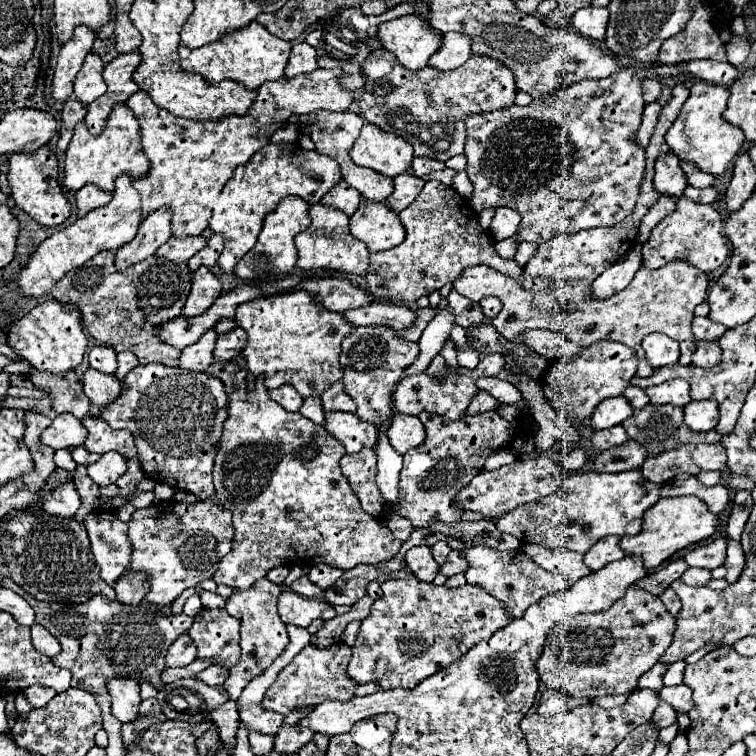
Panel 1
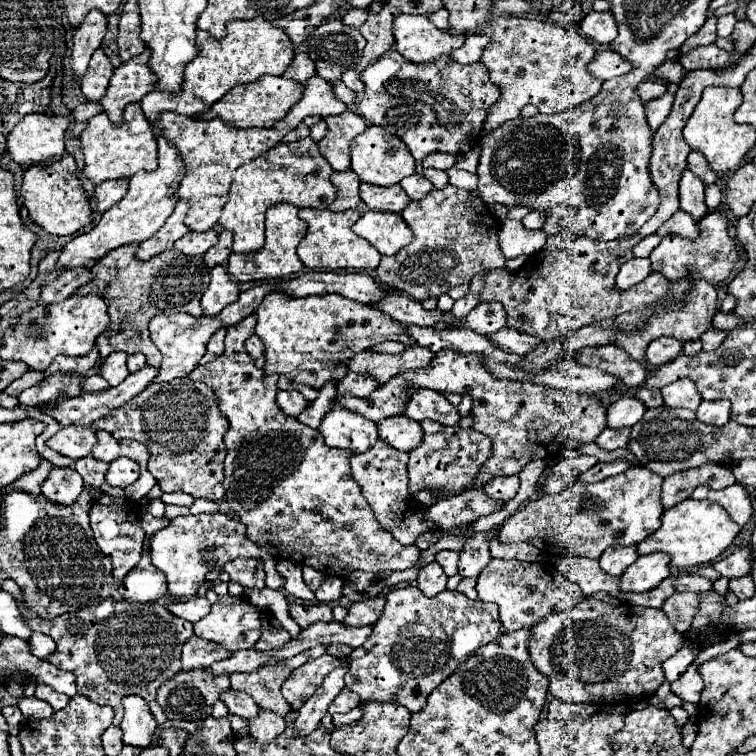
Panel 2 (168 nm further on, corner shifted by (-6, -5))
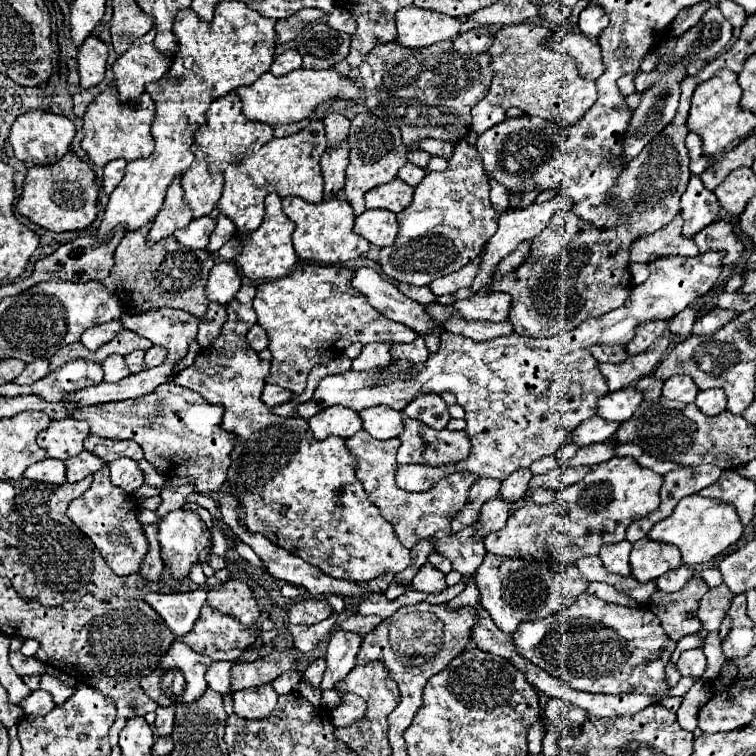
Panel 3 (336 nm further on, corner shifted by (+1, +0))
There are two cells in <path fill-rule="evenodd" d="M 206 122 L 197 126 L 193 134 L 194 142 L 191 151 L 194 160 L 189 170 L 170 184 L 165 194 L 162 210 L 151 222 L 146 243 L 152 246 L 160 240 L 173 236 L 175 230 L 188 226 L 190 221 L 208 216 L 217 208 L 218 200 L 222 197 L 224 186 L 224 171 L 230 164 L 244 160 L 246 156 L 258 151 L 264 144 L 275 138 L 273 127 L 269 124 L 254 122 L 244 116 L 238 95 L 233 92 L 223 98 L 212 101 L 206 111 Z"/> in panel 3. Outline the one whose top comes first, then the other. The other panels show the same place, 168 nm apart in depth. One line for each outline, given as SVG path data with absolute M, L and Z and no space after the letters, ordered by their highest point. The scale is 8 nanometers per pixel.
M234 91L212 101L205 116L205 124L197 126L193 134L194 142L191 151L194 154L194 160L192 165L181 175L184 203L192 210L193 219L208 216L212 210L217 208L218 200L223 192L224 171L228 165L244 160L246 156L258 151L264 144L275 138L273 127L269 124L254 122L244 116L241 102Z
M177 175L177 178L168 187L162 210L150 224L151 227L146 238L147 245L152 246L168 236L173 236L175 230L188 226L191 220L193 220L193 213L184 203L181 175Z

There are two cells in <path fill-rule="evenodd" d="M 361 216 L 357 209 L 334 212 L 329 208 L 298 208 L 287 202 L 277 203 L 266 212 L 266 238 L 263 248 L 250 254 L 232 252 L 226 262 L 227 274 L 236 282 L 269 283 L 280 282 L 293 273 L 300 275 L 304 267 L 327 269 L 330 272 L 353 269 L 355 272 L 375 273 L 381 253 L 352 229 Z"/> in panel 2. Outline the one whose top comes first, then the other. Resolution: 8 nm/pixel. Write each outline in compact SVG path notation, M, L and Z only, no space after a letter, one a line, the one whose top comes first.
M287 202L269 207L266 212L266 238L263 248L250 254L232 252L226 262L227 274L232 276L236 282L267 281L267 283L280 282L293 273L300 275L304 266L296 250L305 237L307 224L298 216L298 212L298 207Z
M299 208L298 216L307 224L305 237L297 246L296 253L304 267L309 269L327 269L335 272L340 269L353 269L355 272L367 271L375 273L381 259L381 253L369 243L355 234L353 225L361 219L357 209L334 212L331 209Z

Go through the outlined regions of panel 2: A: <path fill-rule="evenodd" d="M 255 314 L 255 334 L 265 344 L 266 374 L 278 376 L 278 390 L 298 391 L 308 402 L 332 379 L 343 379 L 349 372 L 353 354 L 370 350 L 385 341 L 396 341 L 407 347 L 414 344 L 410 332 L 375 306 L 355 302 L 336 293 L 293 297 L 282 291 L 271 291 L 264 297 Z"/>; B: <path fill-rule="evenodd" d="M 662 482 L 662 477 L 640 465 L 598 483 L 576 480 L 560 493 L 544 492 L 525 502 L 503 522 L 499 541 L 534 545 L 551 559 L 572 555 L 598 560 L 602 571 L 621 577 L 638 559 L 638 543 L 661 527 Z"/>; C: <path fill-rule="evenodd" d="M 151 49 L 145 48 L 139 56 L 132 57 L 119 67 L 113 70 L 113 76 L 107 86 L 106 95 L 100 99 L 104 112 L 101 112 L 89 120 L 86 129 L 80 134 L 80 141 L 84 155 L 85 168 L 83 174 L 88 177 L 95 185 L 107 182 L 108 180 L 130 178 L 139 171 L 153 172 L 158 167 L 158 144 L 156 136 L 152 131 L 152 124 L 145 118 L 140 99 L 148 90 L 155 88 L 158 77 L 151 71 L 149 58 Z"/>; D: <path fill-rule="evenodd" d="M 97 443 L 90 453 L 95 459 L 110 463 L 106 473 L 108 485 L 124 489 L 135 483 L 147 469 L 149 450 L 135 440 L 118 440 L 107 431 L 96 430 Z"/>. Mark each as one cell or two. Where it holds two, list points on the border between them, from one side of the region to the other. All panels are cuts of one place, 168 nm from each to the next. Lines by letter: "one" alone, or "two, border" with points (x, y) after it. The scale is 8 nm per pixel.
A: one
B: two, border (635, 546), (633, 544), (628, 546), (610, 545), (600, 555), (598, 560)
C: two, border (139, 102), (130, 102), (124, 108), (119, 123), (113, 122), (104, 111)
D: two, border (110, 464), (118, 456), (127, 456), (139, 466)

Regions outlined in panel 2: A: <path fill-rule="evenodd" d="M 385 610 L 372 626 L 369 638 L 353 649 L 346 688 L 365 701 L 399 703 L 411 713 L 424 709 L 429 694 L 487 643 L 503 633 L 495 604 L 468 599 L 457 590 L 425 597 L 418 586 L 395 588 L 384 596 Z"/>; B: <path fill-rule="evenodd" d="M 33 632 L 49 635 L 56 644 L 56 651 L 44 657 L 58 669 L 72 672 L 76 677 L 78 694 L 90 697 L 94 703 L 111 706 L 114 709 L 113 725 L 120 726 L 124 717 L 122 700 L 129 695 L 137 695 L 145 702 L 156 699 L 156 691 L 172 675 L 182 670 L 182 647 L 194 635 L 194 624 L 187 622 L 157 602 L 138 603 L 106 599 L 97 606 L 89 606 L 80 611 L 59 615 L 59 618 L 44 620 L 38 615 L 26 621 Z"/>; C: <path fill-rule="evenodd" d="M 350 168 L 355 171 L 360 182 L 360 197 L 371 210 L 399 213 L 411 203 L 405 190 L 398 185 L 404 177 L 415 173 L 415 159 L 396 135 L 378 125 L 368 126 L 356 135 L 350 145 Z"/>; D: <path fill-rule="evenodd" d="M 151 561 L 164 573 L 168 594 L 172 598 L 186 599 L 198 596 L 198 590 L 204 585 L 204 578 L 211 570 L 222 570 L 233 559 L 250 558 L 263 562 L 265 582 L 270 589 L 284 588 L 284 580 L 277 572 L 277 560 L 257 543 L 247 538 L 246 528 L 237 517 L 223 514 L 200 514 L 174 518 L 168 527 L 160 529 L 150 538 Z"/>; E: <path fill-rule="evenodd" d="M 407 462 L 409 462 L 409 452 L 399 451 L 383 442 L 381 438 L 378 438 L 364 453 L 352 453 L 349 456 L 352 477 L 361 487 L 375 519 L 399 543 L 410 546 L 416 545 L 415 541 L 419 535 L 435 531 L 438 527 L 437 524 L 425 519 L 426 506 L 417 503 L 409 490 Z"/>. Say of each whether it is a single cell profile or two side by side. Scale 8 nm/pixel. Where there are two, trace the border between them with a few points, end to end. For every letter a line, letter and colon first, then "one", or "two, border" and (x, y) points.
A: one
B: one
C: two, border (360, 183), (366, 182), (382, 186), (397, 184)
D: one
E: one

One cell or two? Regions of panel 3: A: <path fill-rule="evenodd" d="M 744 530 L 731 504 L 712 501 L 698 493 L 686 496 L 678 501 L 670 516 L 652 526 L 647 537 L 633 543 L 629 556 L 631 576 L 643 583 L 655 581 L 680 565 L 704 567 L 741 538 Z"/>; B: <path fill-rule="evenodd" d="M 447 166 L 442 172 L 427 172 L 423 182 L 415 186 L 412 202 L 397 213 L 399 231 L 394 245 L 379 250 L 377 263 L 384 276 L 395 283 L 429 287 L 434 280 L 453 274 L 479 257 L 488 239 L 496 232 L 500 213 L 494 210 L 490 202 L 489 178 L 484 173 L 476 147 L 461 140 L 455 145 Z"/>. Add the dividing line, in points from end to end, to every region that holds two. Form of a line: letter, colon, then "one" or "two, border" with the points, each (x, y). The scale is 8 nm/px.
A: two, border (647, 537), (655, 541), (671, 543), (679, 551), (680, 560), (683, 564)
B: one

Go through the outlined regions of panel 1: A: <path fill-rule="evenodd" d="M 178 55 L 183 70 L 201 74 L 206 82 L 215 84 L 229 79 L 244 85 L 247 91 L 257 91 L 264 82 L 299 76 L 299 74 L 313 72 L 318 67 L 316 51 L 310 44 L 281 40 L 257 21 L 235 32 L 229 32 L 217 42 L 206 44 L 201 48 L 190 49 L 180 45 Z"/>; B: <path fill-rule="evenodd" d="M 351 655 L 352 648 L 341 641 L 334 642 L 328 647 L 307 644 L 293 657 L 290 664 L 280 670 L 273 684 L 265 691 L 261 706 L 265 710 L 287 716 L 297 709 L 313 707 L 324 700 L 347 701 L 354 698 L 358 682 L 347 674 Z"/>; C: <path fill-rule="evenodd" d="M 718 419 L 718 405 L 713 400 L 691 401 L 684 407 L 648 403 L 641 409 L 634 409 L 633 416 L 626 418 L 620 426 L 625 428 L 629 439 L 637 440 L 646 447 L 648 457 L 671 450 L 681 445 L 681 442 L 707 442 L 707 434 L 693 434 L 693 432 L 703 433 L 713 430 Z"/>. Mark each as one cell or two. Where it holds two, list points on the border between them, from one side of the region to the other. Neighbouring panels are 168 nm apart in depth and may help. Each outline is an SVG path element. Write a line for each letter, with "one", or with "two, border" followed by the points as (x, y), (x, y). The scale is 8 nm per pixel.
A: two, border (292, 43), (284, 68), (285, 76)
B: one
C: two, border (684, 407), (682, 421), (693, 431)

